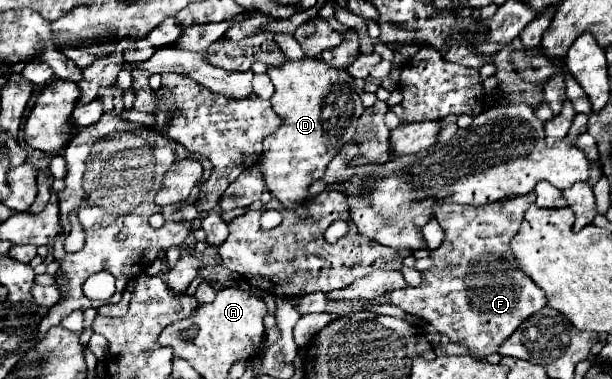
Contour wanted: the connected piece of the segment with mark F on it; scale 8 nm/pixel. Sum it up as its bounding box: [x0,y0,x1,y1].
[299,193,547,359]

